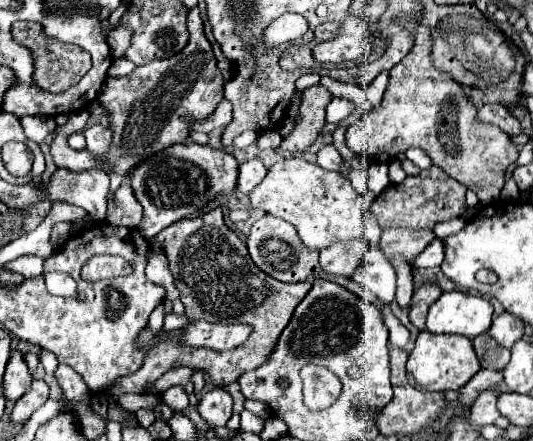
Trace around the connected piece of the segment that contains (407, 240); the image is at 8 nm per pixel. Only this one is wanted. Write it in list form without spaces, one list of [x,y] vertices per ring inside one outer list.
[[[391,227],[382,230],[379,249],[383,251],[385,259],[391,259],[393,255],[403,255],[405,263],[411,265],[411,273],[415,273],[413,259],[435,239],[435,233],[431,229],[409,230],[400,227]]]

